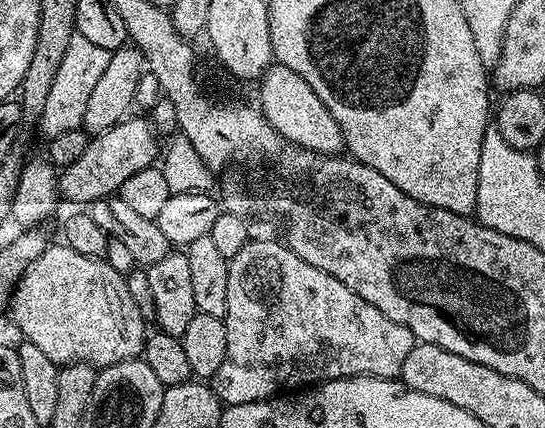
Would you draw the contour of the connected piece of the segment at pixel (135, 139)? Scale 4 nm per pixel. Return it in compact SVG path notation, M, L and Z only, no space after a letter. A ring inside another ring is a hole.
M143 116L133 117L121 121L114 129L108 129L96 134L90 140L87 151L75 159L66 169L59 173L59 193L69 201L85 201L92 203L101 197L116 194L135 171L150 168L158 160L159 137L150 126L150 122ZM157 157L157 158L156 158ZM155 160L155 161L153 161Z

